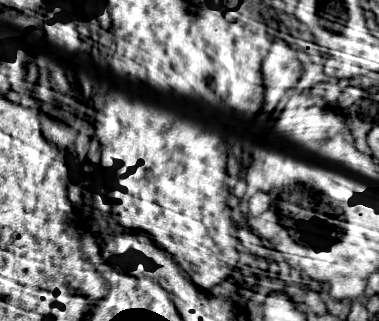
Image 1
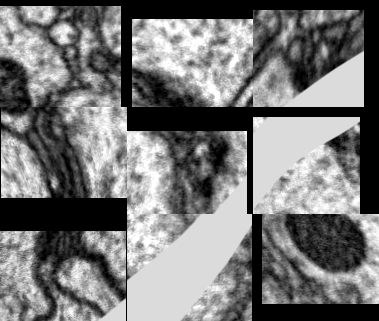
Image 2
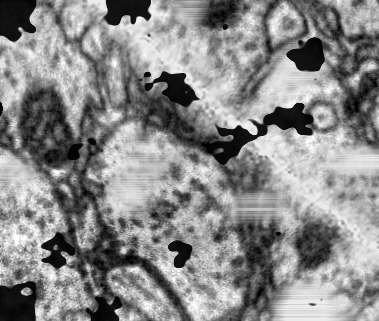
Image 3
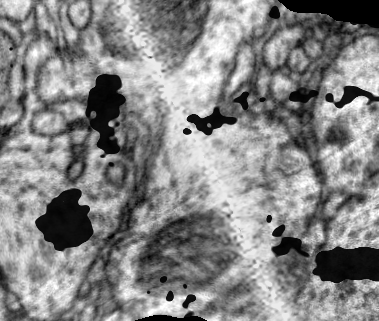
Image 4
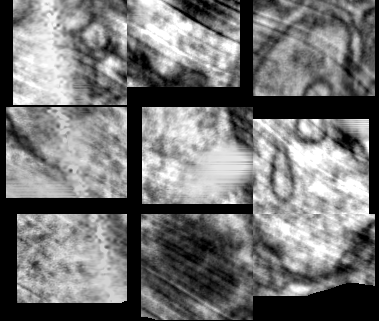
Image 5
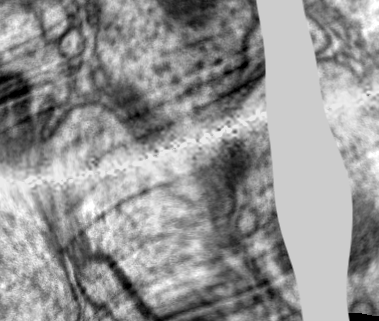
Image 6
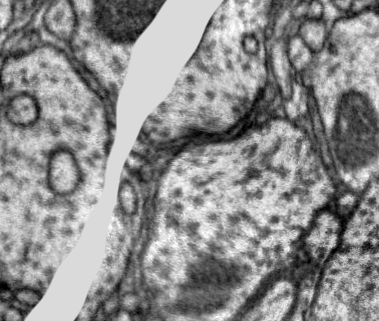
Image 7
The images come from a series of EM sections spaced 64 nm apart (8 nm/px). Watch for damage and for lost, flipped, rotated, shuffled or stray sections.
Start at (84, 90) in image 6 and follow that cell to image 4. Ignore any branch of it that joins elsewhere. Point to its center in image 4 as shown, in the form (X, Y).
(275, 53)

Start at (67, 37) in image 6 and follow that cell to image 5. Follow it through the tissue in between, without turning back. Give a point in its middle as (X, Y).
(95, 36)

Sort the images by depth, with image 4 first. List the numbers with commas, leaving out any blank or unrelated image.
4, 5, 7, 3, 6, 1, 2

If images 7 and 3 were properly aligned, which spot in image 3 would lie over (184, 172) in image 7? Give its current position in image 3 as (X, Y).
(215, 180)

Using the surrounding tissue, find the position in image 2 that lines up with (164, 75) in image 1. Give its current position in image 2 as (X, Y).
(170, 42)

